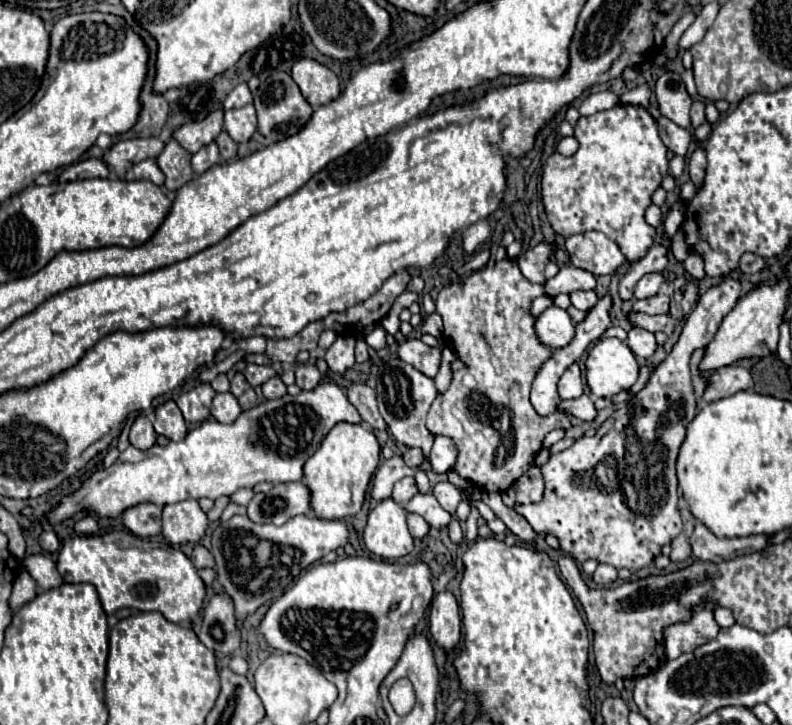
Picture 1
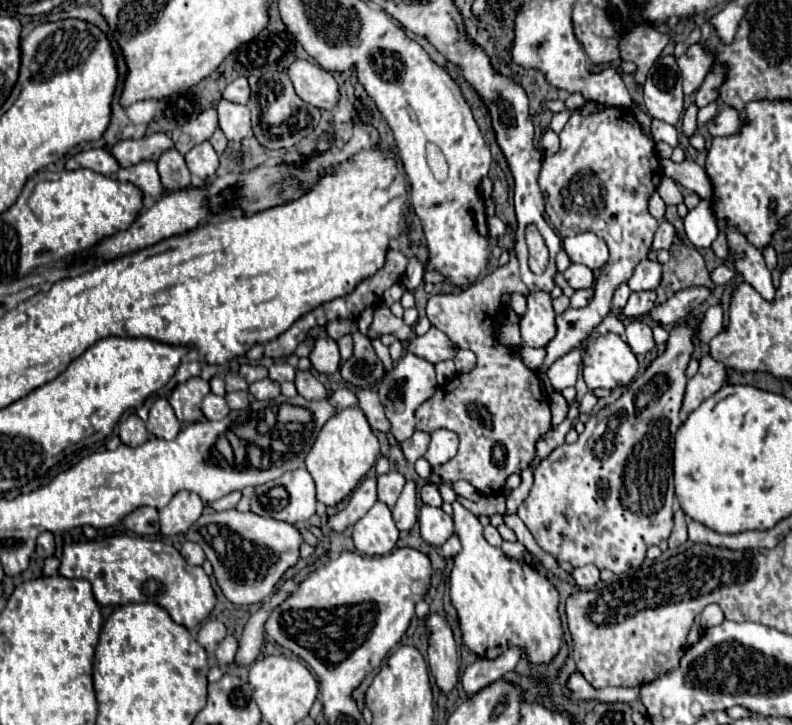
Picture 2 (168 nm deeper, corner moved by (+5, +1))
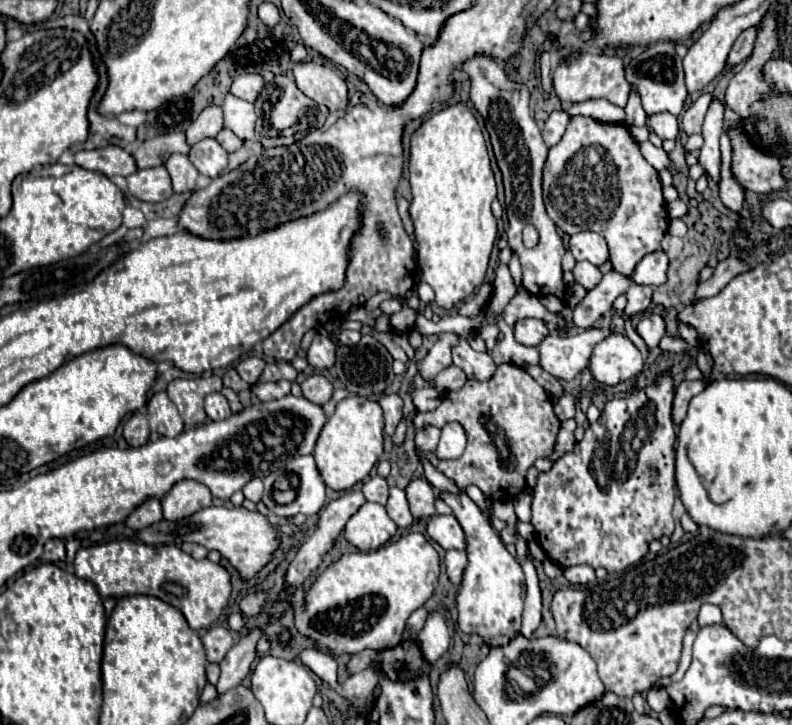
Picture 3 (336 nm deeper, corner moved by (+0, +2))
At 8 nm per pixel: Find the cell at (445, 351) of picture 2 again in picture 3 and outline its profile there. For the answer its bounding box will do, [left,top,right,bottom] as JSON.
[452,337,494,379]

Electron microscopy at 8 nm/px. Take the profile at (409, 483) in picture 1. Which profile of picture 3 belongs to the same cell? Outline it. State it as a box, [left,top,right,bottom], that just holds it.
[362,477,388,505]

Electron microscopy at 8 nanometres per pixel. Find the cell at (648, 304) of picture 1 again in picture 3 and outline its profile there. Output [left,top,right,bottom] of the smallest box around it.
[624,285,652,317]

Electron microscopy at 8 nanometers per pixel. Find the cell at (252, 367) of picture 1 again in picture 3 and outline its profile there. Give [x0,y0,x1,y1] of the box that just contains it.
[236,357,266,385]

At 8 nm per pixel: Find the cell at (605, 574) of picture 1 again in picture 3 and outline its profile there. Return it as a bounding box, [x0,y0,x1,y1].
[564,565,596,585]

